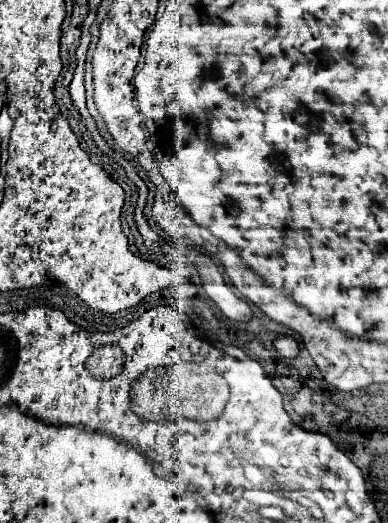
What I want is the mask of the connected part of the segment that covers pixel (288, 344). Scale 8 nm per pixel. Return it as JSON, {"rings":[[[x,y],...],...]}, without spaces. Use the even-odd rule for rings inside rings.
{"rings":[[[283,335],[281,339],[277,339],[277,341],[275,341],[275,349],[277,349],[283,357],[287,357],[287,359],[293,359],[293,357],[299,353],[299,345],[297,345],[297,341],[295,341],[291,335]]]}

